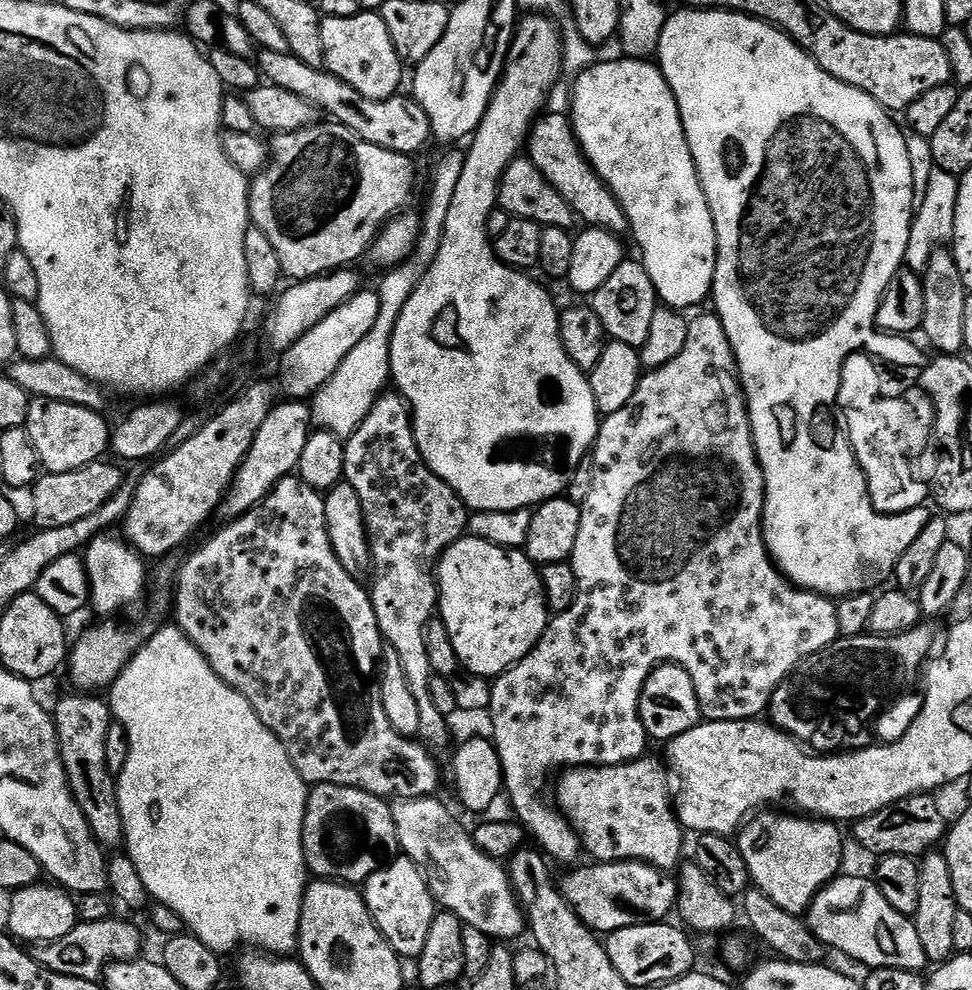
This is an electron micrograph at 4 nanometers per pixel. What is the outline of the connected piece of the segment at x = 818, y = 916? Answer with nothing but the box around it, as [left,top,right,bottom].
[806,875,930,973]

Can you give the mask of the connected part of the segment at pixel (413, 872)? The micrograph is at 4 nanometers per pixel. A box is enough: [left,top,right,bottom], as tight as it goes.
[362,858,438,958]

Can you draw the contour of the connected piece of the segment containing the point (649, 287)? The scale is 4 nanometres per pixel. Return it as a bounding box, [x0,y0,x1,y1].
[590,258,658,350]

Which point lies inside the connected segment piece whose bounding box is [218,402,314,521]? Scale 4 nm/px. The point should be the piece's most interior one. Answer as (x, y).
(276, 451)

